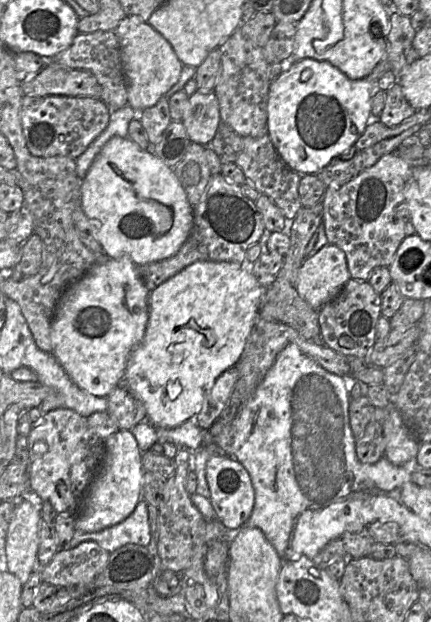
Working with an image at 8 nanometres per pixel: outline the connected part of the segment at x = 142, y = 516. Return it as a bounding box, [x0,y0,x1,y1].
[70,500,151,553]

